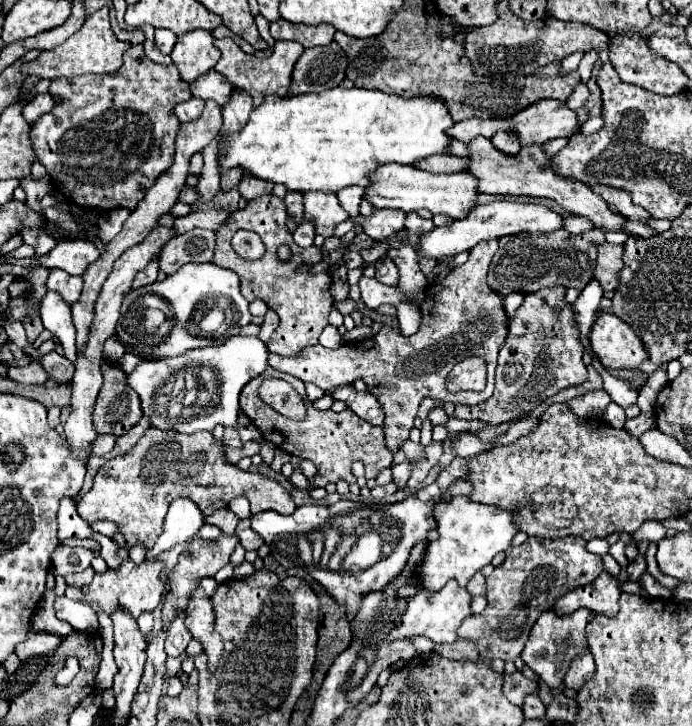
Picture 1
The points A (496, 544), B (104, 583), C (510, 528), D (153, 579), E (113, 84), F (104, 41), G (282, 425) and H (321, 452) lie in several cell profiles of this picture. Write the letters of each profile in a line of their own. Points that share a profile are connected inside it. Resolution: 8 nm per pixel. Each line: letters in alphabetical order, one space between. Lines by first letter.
A C
B D
E
F
G H

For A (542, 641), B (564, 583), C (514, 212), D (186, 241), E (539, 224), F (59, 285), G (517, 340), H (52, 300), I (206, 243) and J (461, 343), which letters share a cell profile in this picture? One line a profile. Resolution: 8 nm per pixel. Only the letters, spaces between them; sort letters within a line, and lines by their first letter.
A
B
C E
D I
F
G
H
J

